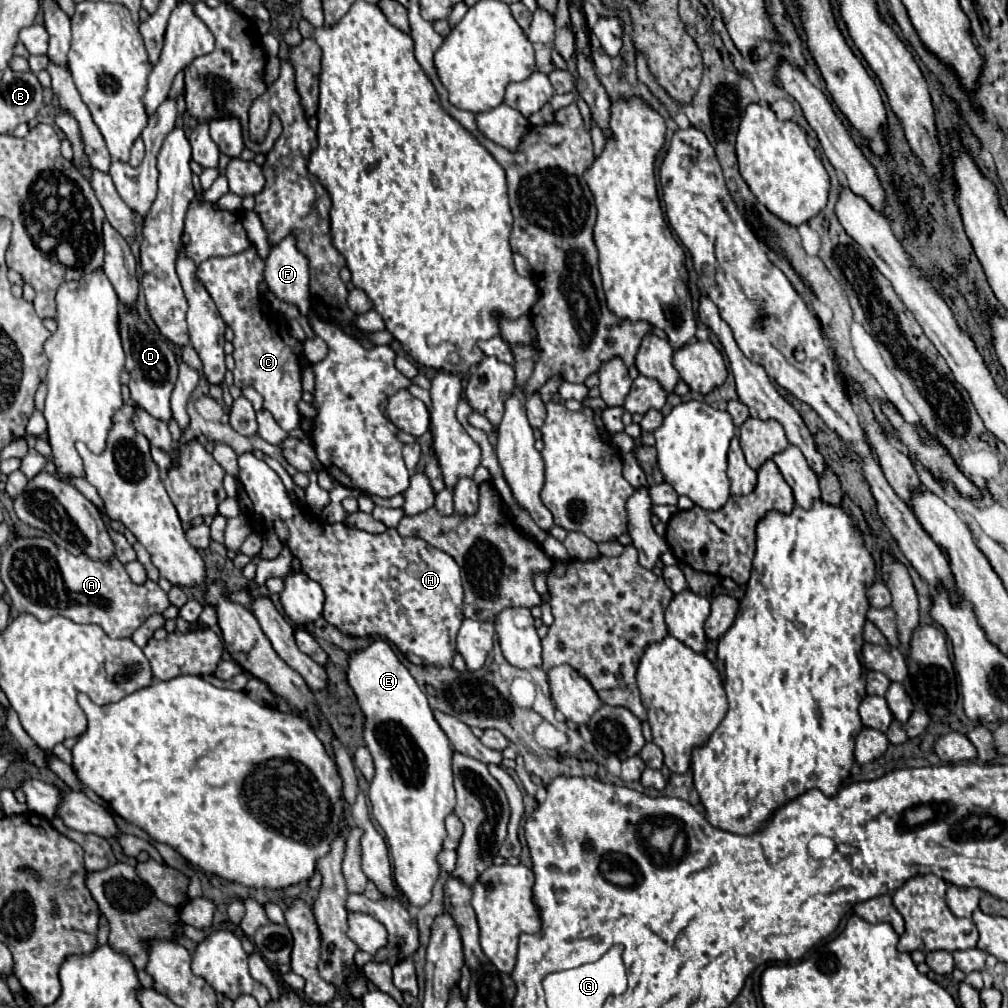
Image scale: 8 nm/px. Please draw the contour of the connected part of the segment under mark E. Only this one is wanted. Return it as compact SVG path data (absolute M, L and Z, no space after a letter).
M377 638L371 642L369 648L351 654L347 680L365 714L363 738L365 738L367 748L371 750L371 756L377 768L375 778L371 780L369 800L373 804L373 814L387 836L389 852L393 858L393 878L399 890L407 896L409 904L421 908L431 900L433 884L437 882L441 874L441 864L437 856L443 850L443 840L447 836L445 818L455 808L453 770L451 770L453 746L449 738L445 736L445 732L435 722L433 710L429 708L429 702L425 694L421 692L421 688L417 686L415 678L399 662L399 658L395 656L395 652L385 640Z

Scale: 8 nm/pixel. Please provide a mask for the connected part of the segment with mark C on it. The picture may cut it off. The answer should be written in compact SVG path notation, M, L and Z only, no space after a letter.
M255 248L227 256L227 258L209 258L197 266L197 278L207 288L213 298L221 318L235 332L235 370L233 380L235 386L245 388L253 386L265 400L263 408L267 408L283 430L293 430L301 424L301 414L297 410L297 402L301 400L301 370L307 366L303 356L303 342L295 340L283 326L269 318L269 310L265 308L259 296L259 282L263 280L265 262L257 256Z

